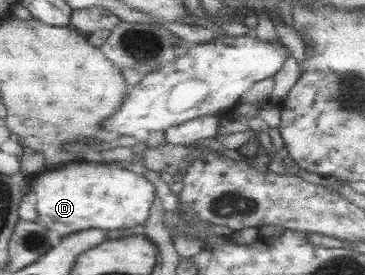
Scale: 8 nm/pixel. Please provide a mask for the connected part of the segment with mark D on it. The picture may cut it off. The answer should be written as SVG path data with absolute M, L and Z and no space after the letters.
M89 164L69 165L50 168L33 176L30 180L31 192L35 196L35 210L38 223L44 229L57 233L60 237L73 234L81 230L97 228L99 230L119 230L130 228L139 231L147 220L150 206L154 200L154 186L140 176L138 170L123 169L121 166L89 166Z

